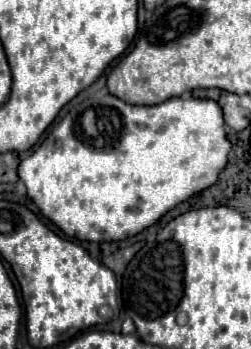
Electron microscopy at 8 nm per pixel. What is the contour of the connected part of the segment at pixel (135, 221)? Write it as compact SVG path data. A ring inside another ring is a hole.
M105 94L99 100L85 100L71 108L57 126L59 136L51 134L31 156L23 158L17 174L41 214L67 236L91 242L123 240L153 226L179 202L217 182L231 150L223 124L221 108L213 100L169 98L155 106L131 106Z

